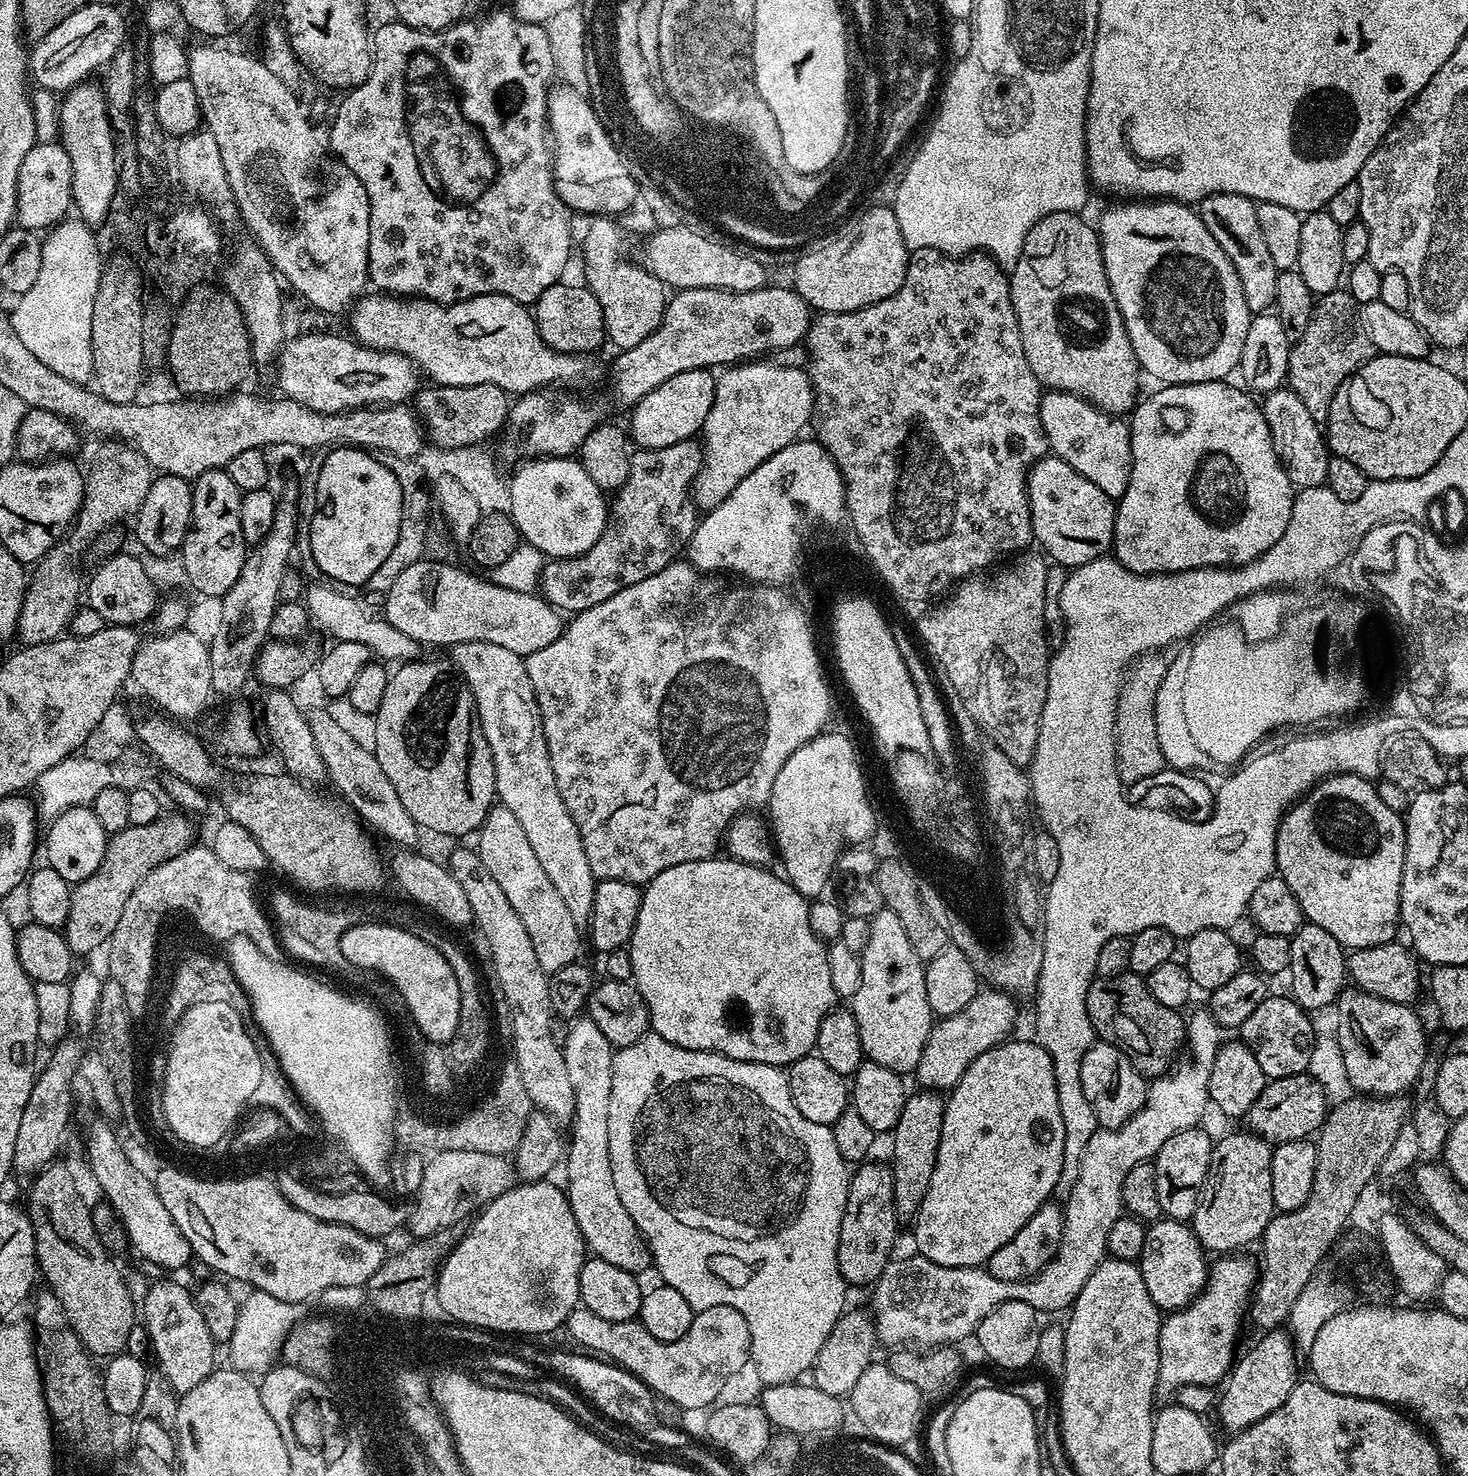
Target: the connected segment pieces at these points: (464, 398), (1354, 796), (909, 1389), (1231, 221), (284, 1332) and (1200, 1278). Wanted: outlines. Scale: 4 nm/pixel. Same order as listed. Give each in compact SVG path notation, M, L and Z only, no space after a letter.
M483 384L482 386L424 386L414 397L414 408L427 439L433 440L440 450L456 447L468 447L471 444L488 442L488 439L508 424L509 393L498 386Z
M1354 774L1328 776L1316 784L1284 813L1276 831L1276 872L1294 890L1305 921L1334 934L1345 950L1382 946L1397 939L1405 854L1403 815L1378 798L1373 781Z
M872 1362L862 1372L862 1376L855 1383L850 1401L850 1412L856 1415L856 1420L865 1428L867 1435L877 1444L887 1446L902 1446L907 1440L916 1436L916 1427L920 1424L920 1400L922 1393L918 1386L913 1386L903 1378L898 1378L894 1370L890 1370L887 1363Z
M1214 194L1199 201L1198 211L1202 222L1206 222L1206 230L1214 234L1214 242L1226 250L1226 258L1234 266L1238 274L1238 282L1242 282L1242 294L1246 298L1248 311L1253 314L1264 314L1276 303L1274 282L1276 267L1270 259L1266 241L1262 238L1262 230L1258 226L1257 201L1246 198L1242 194Z
M259 1290L249 1291L249 1296L239 1301L238 1324L229 1338L226 1351L231 1367L245 1374L263 1374L277 1363L284 1340L302 1320L300 1304L291 1304Z
M1161 1218L1149 1223L1147 1230L1146 1242L1142 1242L1142 1254L1138 1261L1146 1291L1165 1313L1179 1312L1200 1293L1208 1280L1209 1257L1200 1239L1183 1220Z

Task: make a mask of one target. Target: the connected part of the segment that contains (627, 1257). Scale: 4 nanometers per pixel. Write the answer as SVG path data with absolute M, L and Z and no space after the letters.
M576 1018L569 1023L568 1034L562 1047L566 1075L570 1077L570 1086L574 1086L574 1110L570 1117L572 1140L570 1136L566 1144L566 1163L562 1168L562 1173L564 1172L565 1178L568 1179L568 1205L578 1222L578 1230L584 1236L587 1251L595 1259L611 1262L612 1265L618 1266L618 1270L640 1274L644 1267L652 1264L652 1254L648 1251L648 1243L638 1230L634 1218L630 1218L626 1206L622 1206L622 1198L618 1198L618 1190L614 1187L614 1170L610 1170L610 1094L614 1078L614 1049L610 1042L606 1042L606 1034L602 1034L602 1030L598 1030L598 1026L587 1018Z

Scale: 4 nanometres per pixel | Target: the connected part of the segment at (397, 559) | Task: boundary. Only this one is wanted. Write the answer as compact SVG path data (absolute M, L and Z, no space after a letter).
M386 452L375 453L378 462L398 478L398 486L402 486L402 522L398 526L398 542L394 542L394 550L390 550L390 558L383 562L367 579L364 585L365 591L380 596L385 595L394 586L395 579L402 574L406 567L412 566L414 562L425 559L424 547L428 544L428 502L430 506L430 492L424 489L424 468L419 464L419 459L408 459L396 454Z

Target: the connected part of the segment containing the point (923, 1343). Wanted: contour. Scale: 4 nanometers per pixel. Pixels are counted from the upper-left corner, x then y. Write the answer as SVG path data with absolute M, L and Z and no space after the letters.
M1207 1010L1196 1012L1186 1020L1186 1056L1188 1052L1188 1060L1181 1059L1171 1070L1164 1073L1162 1076L1157 1076L1151 1081L1149 1090L1147 1092L1148 1101L1144 1103L1144 1107L1139 1108L1136 1113L1123 1124L1121 1128L1100 1128L1090 1138L1090 1146L1086 1146L1086 1154L1082 1158L1082 1162L1078 1166L1078 1178L1074 1182L1072 1188L1067 1189L1066 1196L1068 1201L1063 1201L1062 1207L1064 1210L1064 1229L1062 1230L1062 1238L1060 1239L1060 1248L1052 1255L1052 1260L1046 1262L1046 1266L1041 1272L1031 1276L1028 1280L999 1280L994 1278L994 1274L988 1272L987 1267L981 1266L979 1268L955 1268L954 1266L938 1266L938 1262L930 1262L926 1257L919 1254L911 1254L912 1256L904 1256L893 1258L888 1261L886 1270L882 1270L879 1280L876 1281L872 1292L872 1308L870 1307L870 1315L875 1321L876 1338L881 1345L892 1344L888 1346L915 1346L920 1350L931 1350L941 1346L956 1346L959 1345L959 1340L964 1340L975 1333L977 1326L982 1322L982 1318L986 1318L986 1314L990 1314L990 1310L997 1308L1002 1302L1007 1300L1017 1300L1018 1302L1026 1302L1038 1314L1044 1312L1060 1312L1071 1309L1072 1304L1078 1298L1078 1294L1082 1290L1082 1286L1086 1286L1086 1278L1090 1278L1090 1274L1094 1274L1094 1270L1106 1258L1108 1251L1108 1235L1110 1229L1114 1227L1114 1222L1118 1222L1118 1218L1124 1212L1124 1203L1122 1202L1122 1182L1126 1182L1126 1174L1130 1174L1130 1170L1134 1170L1136 1164L1142 1164L1151 1161L1158 1154L1158 1150L1162 1150L1162 1146L1166 1142L1166 1138L1174 1138L1174 1134L1178 1134L1187 1128L1195 1128L1201 1123L1200 1119L1204 1116L1204 1111L1210 1108L1210 1101L1208 1098L1208 1087L1210 1086L1210 1070L1214 1070L1214 1058L1218 1054L1222 1043L1222 1029L1220 1024L1216 1021L1215 1016Z

